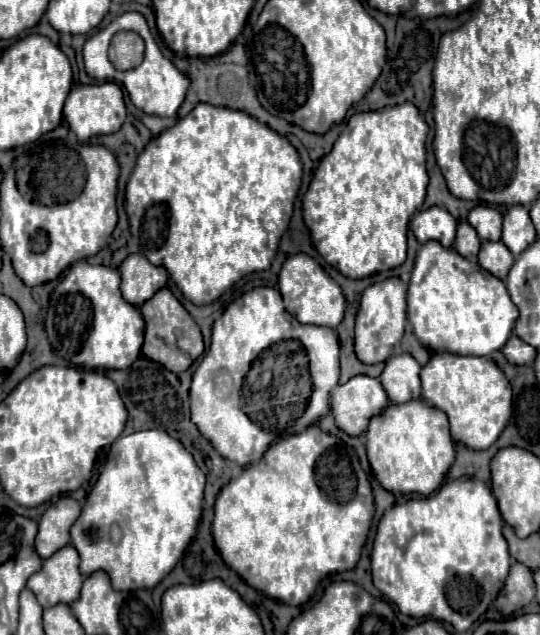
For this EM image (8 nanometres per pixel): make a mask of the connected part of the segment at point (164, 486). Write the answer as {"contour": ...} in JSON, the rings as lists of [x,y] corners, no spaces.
{"contour":[[[154,428],[120,436],[110,448],[108,460],[86,498],[80,518],[72,524],[70,536],[80,554],[80,572],[88,576],[96,570],[104,570],[114,590],[154,588],[176,566],[196,534],[202,516],[204,482],[206,476],[196,466],[192,454],[180,440],[168,436],[164,430]]]}

